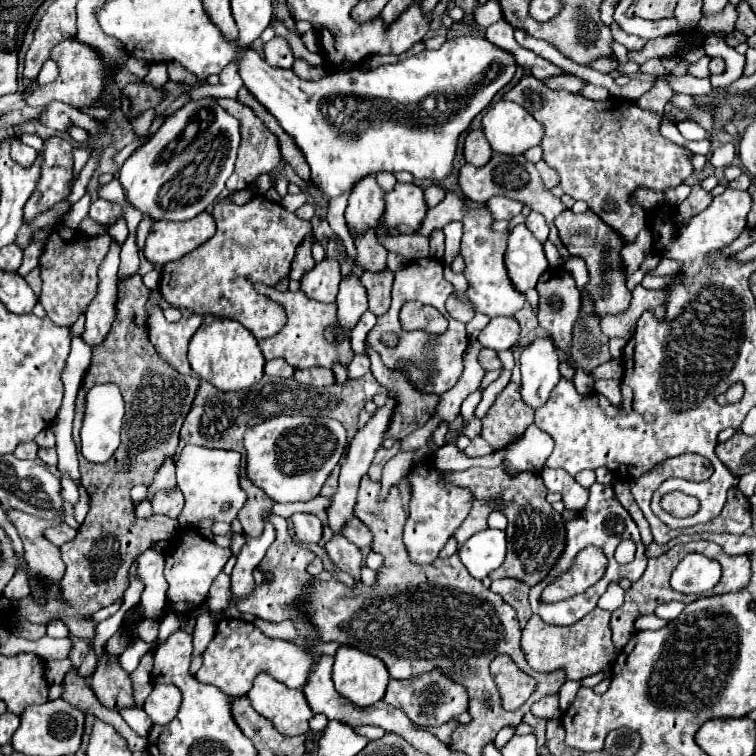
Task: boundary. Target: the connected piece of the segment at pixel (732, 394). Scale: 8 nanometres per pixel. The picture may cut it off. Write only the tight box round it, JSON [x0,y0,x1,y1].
[717,384,743,404]

